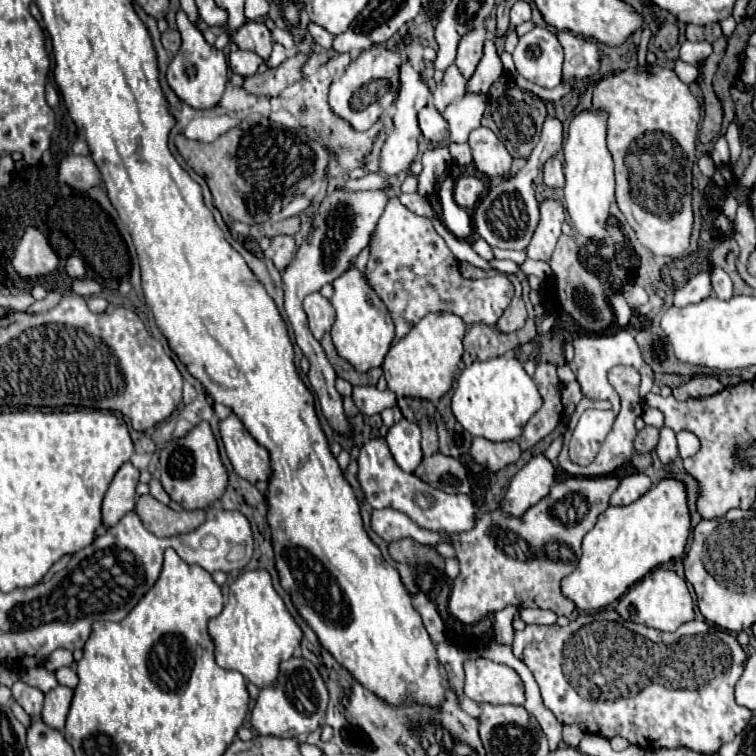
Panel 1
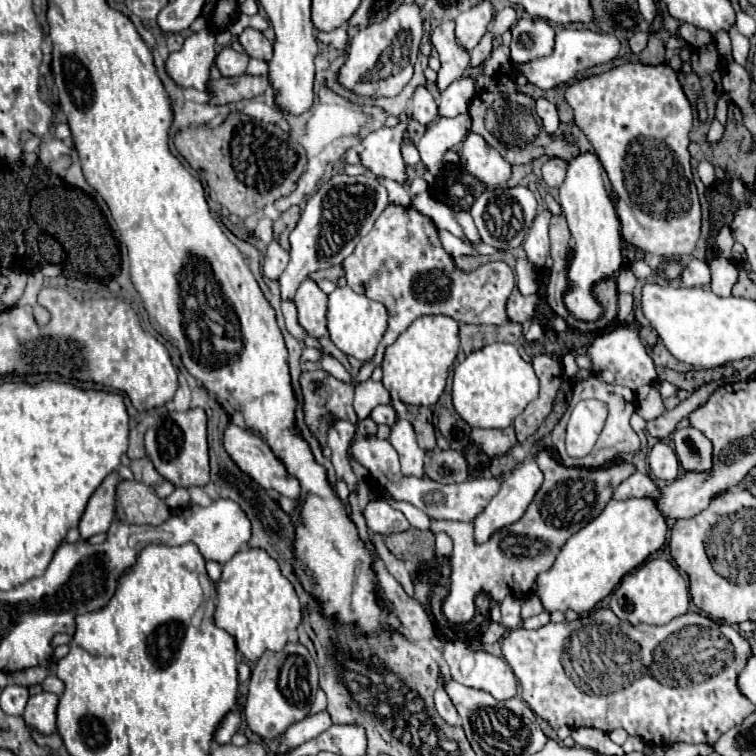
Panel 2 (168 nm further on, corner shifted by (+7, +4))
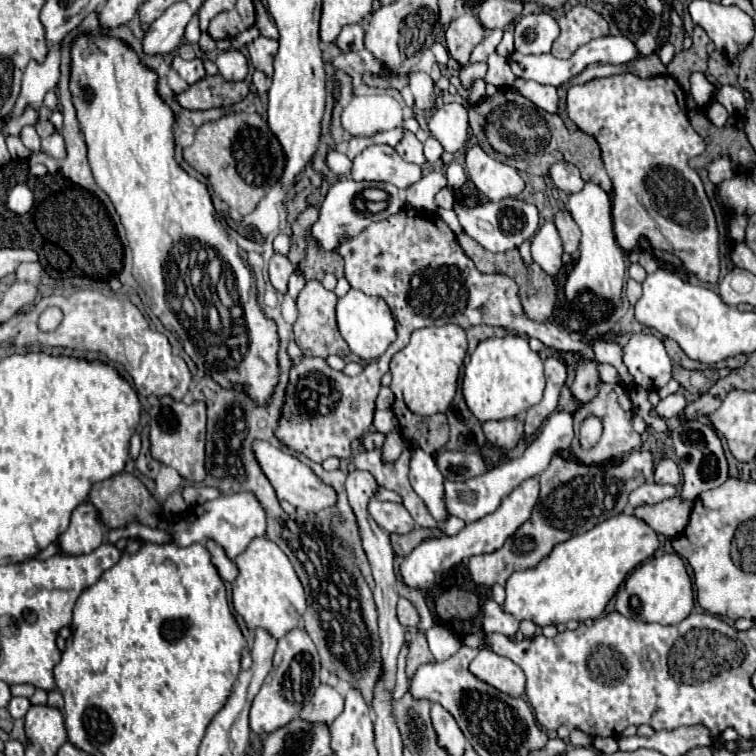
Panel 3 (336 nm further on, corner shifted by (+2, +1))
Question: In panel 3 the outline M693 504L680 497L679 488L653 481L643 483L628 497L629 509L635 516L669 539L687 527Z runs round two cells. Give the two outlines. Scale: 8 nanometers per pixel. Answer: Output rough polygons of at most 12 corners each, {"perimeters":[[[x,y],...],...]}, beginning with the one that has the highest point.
{"perimeters":[[[650,481],[631,491],[628,506],[655,505],[679,488]],[[675,495],[634,508],[636,517],[666,538],[687,527],[694,501]]]}

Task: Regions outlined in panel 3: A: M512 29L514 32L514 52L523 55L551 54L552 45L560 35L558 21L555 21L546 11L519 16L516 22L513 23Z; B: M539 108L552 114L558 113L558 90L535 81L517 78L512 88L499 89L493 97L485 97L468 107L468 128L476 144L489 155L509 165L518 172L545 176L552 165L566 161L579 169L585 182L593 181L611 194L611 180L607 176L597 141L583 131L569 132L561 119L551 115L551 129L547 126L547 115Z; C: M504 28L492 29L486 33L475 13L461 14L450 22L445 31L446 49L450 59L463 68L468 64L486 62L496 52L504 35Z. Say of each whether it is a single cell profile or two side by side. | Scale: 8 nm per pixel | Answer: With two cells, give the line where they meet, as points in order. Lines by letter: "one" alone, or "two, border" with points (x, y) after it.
A: one
B: two, border (512, 88), (529, 99), (538, 108)
C: two, border (487, 33), (471, 50), (470, 63)

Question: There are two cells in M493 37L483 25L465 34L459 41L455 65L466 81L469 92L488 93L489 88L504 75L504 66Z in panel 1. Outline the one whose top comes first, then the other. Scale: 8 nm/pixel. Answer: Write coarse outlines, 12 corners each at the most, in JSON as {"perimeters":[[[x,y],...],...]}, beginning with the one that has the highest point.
{"perimeters":[[[483,25],[459,41],[455,65],[468,81],[481,60],[485,39]],[[493,37],[485,39],[475,73],[466,81],[469,92],[488,93],[504,75]]]}

